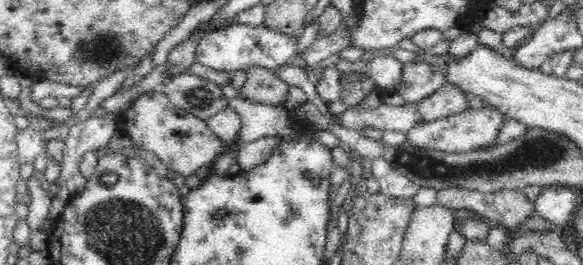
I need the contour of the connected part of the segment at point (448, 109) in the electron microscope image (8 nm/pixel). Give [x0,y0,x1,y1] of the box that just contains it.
[417,83,467,122]

